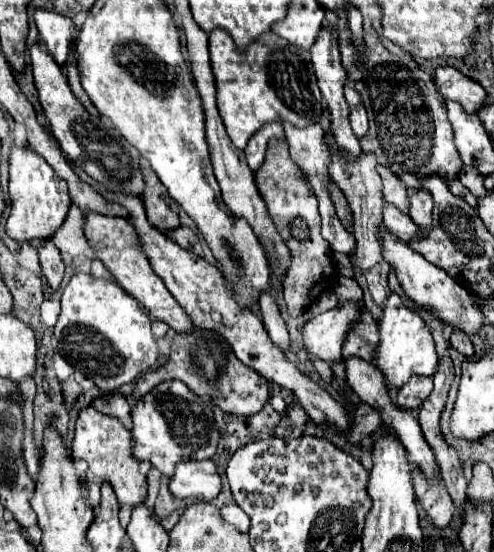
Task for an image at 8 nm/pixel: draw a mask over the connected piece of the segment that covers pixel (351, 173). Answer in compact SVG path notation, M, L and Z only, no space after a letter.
M331 153L331 179L335 181L335 185L345 193L351 211L355 215L355 239L357 239L357 247L355 253L351 255L353 265L355 265L355 279L363 289L363 301L367 305L367 309L371 311L371 315L375 319L381 317L383 313L383 305L387 301L387 297L391 295L389 287L387 287L387 273L389 273L389 263L383 259L381 253L381 243L379 237L383 237L385 229L379 217L379 205L383 205L383 197L381 197L381 181L379 181L379 173L375 169L377 161L375 157L365 155L359 157L359 161L355 161L355 165L339 165L339 161L335 161L335 153Z

